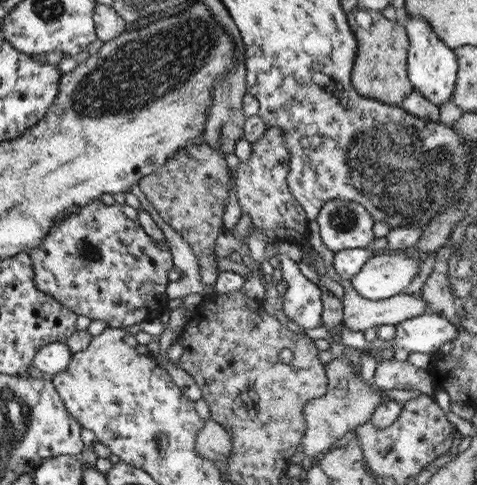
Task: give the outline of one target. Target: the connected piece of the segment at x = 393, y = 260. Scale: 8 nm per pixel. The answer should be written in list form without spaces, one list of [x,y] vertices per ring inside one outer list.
[[[393,250],[369,257],[361,270],[349,279],[349,284],[367,300],[389,298],[405,292],[418,273],[421,259],[407,250]]]

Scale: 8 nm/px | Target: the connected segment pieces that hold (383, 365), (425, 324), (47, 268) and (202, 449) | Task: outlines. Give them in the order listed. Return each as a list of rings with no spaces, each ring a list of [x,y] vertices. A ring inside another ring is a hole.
[[[395,359],[377,363],[373,374],[373,385],[379,390],[418,390],[423,395],[432,396],[433,386],[426,370],[412,364],[397,362]]]
[[[425,312],[397,323],[392,342],[393,346],[408,353],[425,354],[438,349],[444,342],[453,342],[455,335],[457,326],[453,326],[447,318]]]
[[[91,199],[85,205],[80,206],[75,212],[67,215],[62,221],[57,221],[55,225],[51,225],[51,229],[47,231],[47,235],[43,236],[39,245],[33,250],[28,251],[32,268],[33,268],[33,282],[37,290],[43,291],[45,294],[54,298],[59,304],[67,307],[71,312],[76,315],[87,316],[89,320],[103,320],[107,327],[111,328],[128,328],[132,324],[138,324],[142,320],[146,319],[145,315],[155,318],[159,312],[163,312],[166,306],[165,286],[167,286],[167,272],[173,267],[171,261],[171,253],[169,253],[168,244],[165,242],[163,245],[155,243],[147,233],[143,230],[143,227],[138,221],[130,220],[121,213],[119,204],[105,205],[99,201],[99,199]]]
[[[208,419],[196,432],[195,452],[221,465],[231,454],[230,435],[219,424]]]

